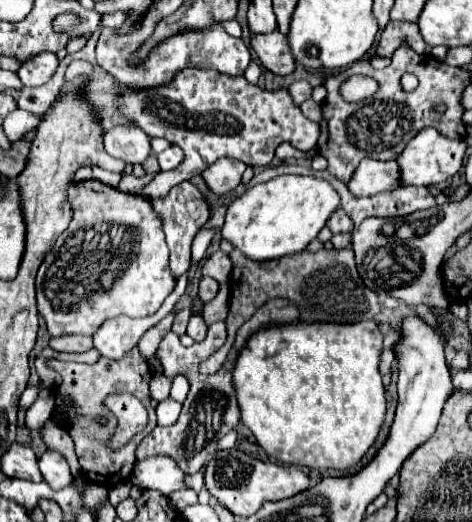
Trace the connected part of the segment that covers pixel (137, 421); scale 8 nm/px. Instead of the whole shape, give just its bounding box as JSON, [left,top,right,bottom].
[105,393,147,449]

